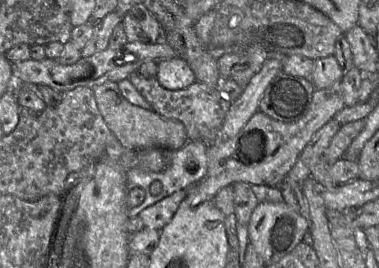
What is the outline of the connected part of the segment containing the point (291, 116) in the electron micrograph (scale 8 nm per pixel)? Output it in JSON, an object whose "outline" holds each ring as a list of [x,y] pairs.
{"outline":[[[281,71],[266,88],[259,111],[280,122],[294,122],[307,112],[315,90],[310,78]]]}

